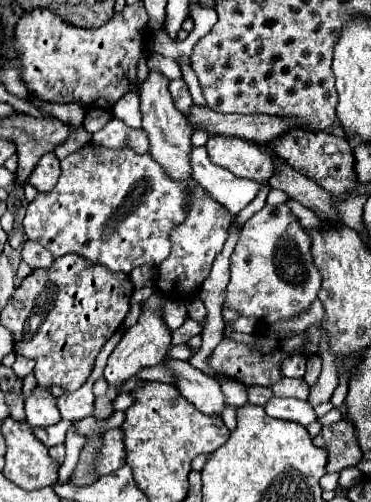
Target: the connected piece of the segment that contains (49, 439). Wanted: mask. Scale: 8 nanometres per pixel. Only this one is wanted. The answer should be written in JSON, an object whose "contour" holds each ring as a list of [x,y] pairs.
{"contour":[[[61,421],[61,423],[55,423],[51,427],[39,427],[39,429],[33,429],[35,437],[39,437],[39,441],[45,445],[45,447],[53,447],[53,445],[59,445],[65,441],[65,433],[67,433],[67,427],[71,423],[69,421]]]}

